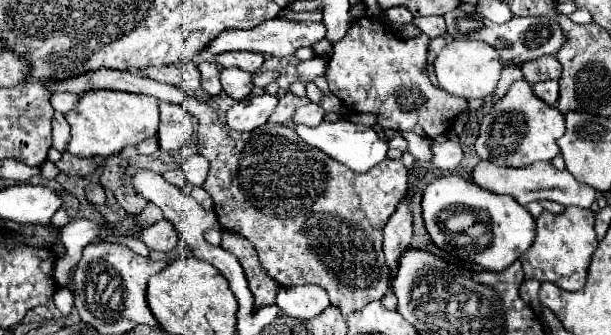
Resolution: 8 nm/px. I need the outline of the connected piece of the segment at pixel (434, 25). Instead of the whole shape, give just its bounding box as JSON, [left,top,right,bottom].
[412,16,446,38]

